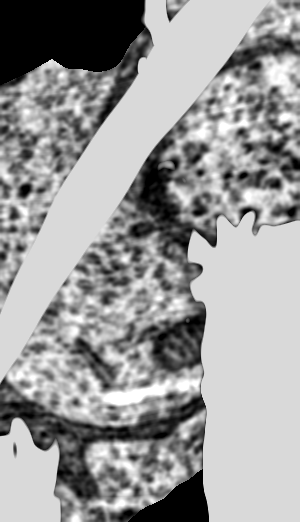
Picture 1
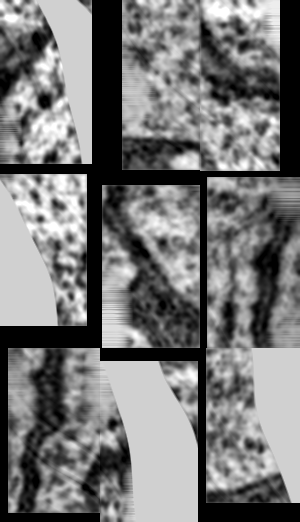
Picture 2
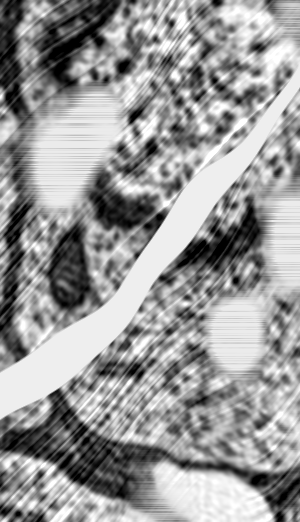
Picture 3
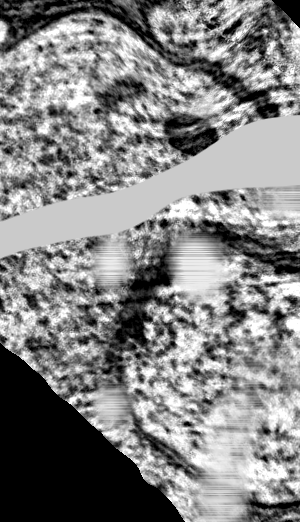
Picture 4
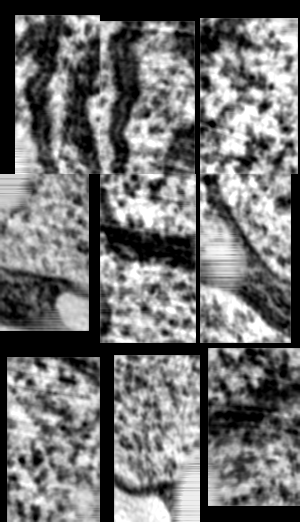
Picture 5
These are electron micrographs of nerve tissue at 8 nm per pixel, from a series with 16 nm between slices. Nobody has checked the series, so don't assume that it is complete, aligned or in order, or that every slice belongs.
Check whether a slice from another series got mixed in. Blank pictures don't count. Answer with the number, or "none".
none

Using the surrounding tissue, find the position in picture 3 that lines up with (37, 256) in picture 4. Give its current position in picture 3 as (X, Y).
(283, 343)

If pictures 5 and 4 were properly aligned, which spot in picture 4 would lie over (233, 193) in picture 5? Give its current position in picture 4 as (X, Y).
(186, 78)

